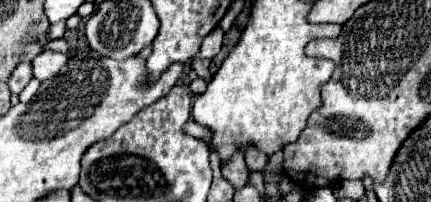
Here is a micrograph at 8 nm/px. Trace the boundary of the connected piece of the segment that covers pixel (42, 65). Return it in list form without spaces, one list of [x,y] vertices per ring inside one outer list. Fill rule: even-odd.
[[[45,50],[45,54],[39,54],[31,64],[33,64],[33,78],[37,80],[49,80],[55,74],[59,74],[59,70],[67,64],[67,56],[59,54],[59,52],[51,52]]]

